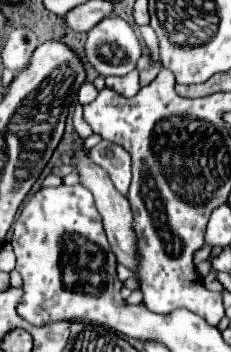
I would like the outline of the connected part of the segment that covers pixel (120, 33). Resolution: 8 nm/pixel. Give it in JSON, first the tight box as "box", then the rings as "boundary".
{"box":[86,17,142,75],"boundary":[[[106,17],[86,39],[86,61],[106,75],[128,75],[142,57],[142,45],[134,29],[120,17]]]}

